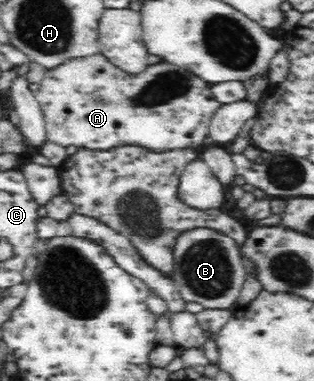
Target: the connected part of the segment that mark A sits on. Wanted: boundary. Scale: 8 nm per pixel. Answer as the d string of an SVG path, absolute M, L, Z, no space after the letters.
M102 54L67 61L46 70L40 87L34 91L44 116L44 129L49 142L63 148L77 147L91 151L109 151L124 145L136 145L153 150L196 148L208 136L215 113L222 108L212 93L211 85L180 67L160 62L137 75L125 73Z

